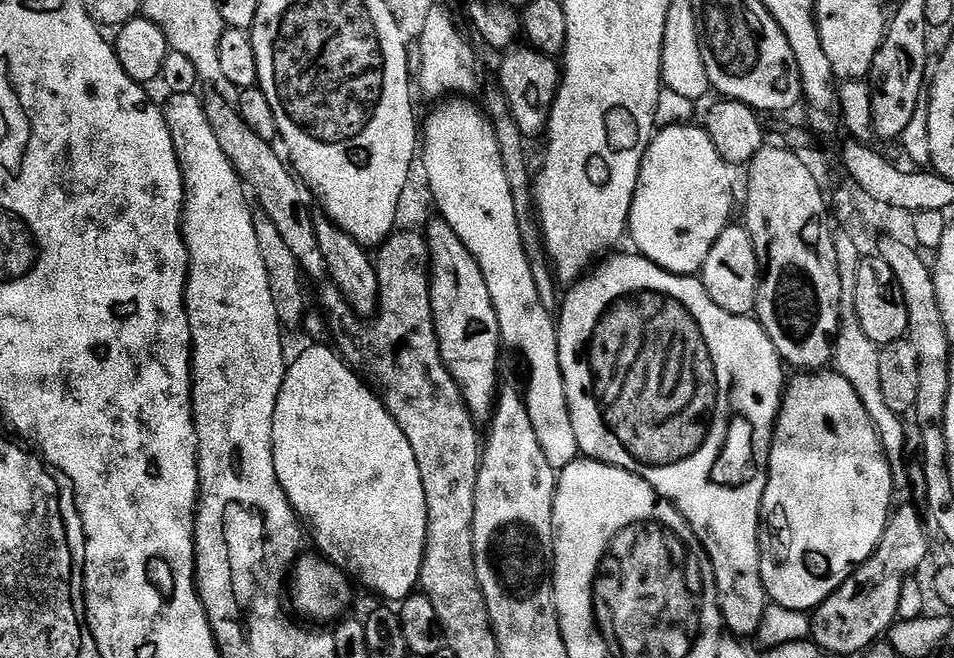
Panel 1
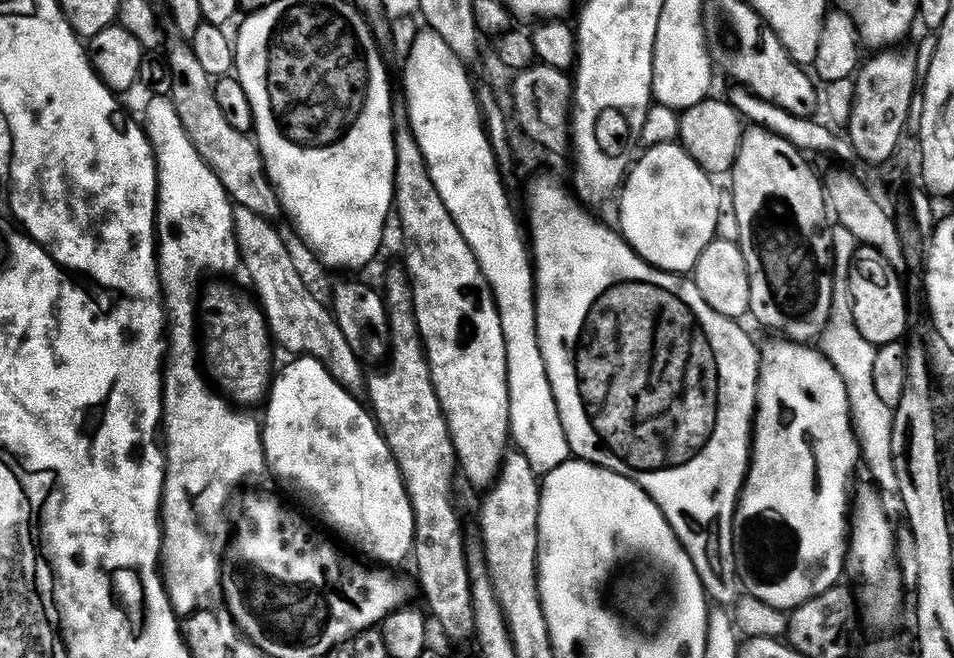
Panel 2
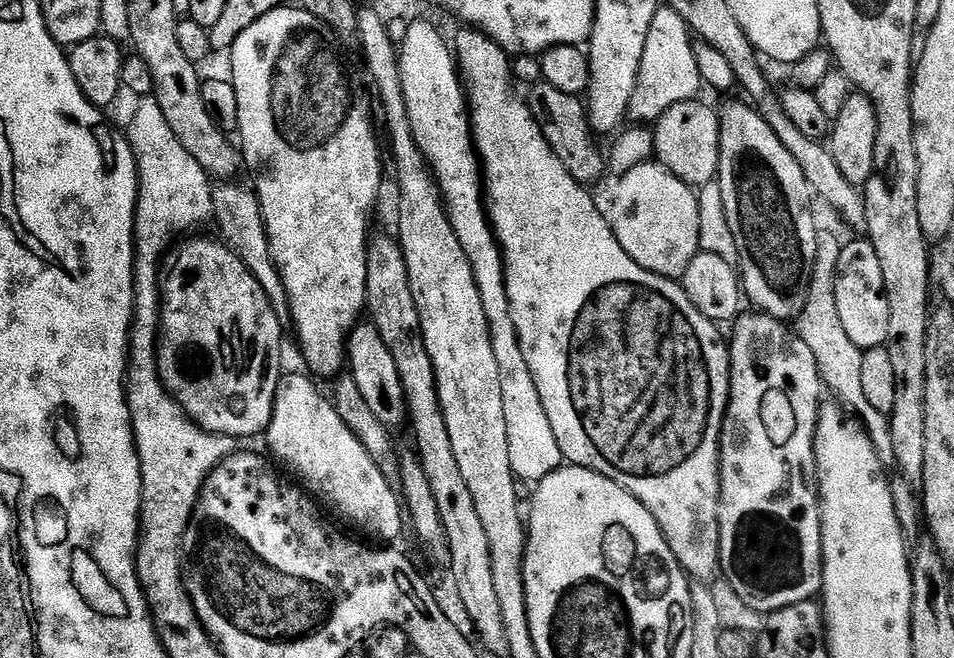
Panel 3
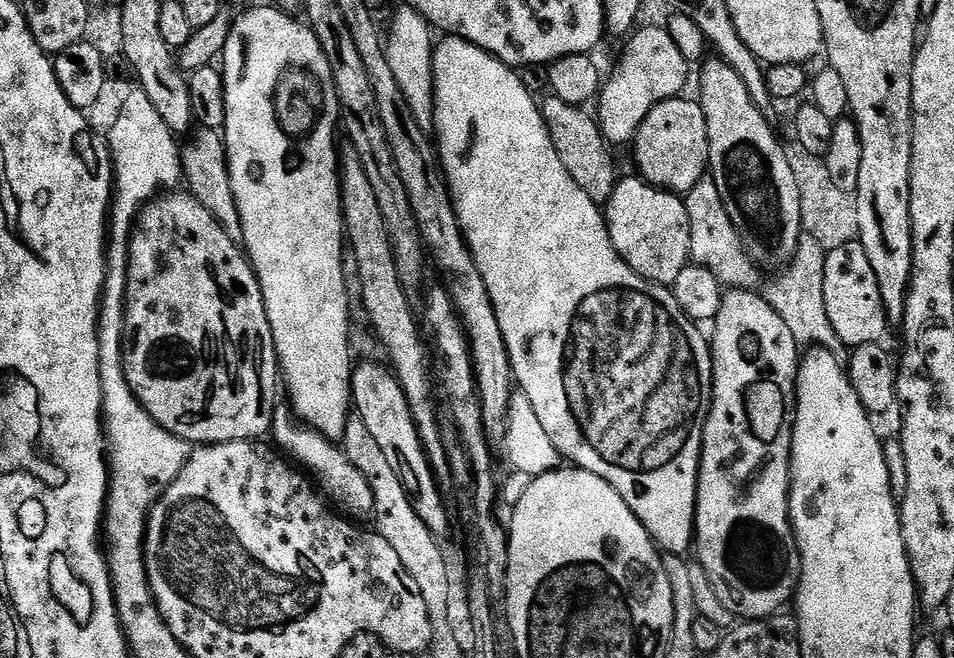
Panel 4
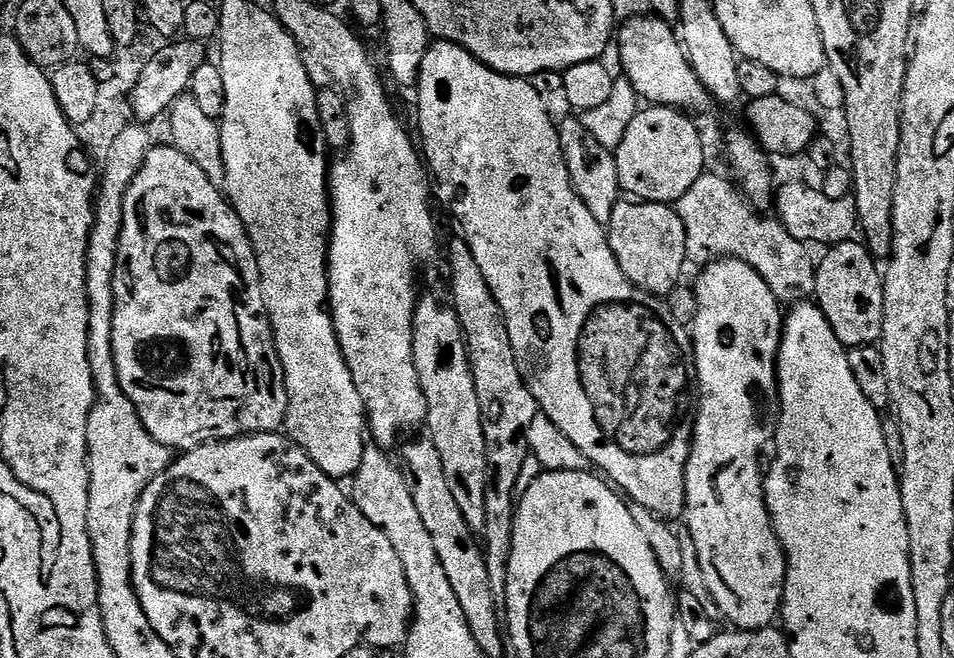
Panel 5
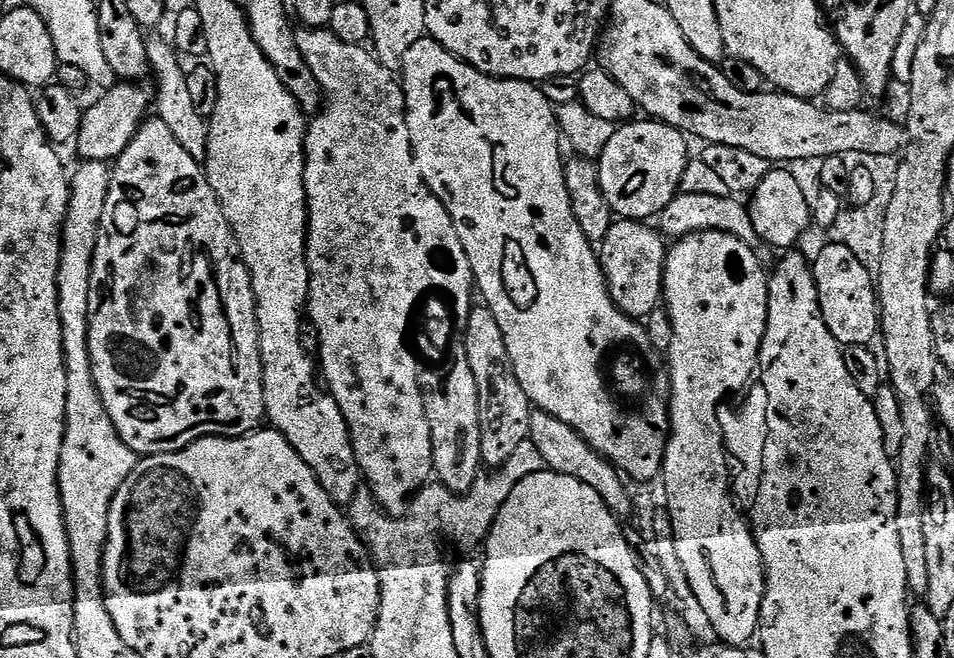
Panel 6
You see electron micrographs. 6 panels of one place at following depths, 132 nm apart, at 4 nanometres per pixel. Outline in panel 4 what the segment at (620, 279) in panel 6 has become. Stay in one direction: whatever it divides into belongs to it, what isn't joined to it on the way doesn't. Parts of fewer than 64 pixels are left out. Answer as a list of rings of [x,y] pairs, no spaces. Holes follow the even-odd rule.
[[[633,174],[619,181],[616,190],[606,205],[608,233],[618,254],[638,275],[653,280],[656,284],[675,285],[682,270],[692,260],[692,220],[687,203],[677,193],[658,188],[639,175]]]

